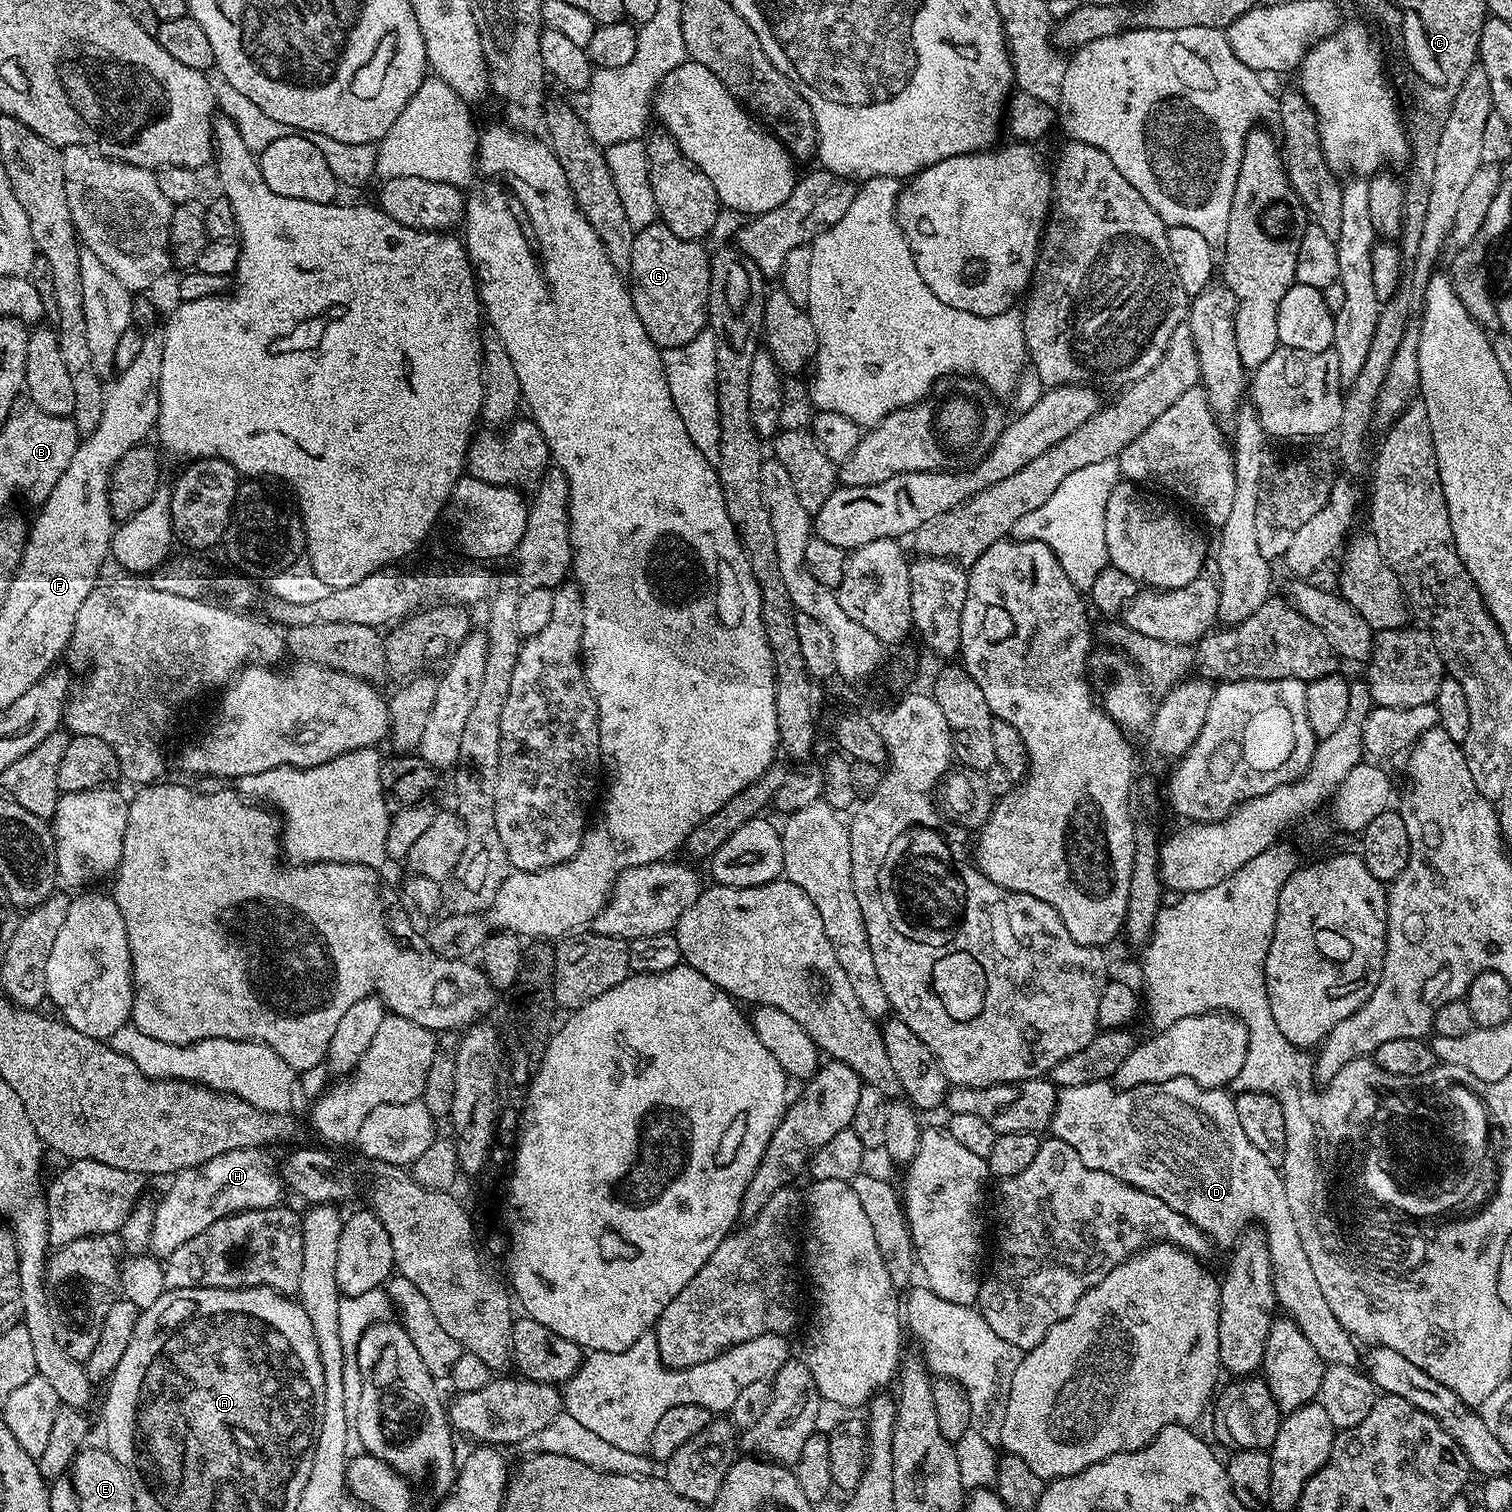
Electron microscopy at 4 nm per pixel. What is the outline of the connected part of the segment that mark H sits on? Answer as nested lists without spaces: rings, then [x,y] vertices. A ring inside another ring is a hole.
[[[239,1148],[230,1150],[226,1154],[218,1154],[206,1162],[202,1162],[193,1168],[183,1168],[181,1172],[175,1173],[171,1177],[168,1189],[164,1192],[164,1197],[154,1208],[154,1222],[148,1235],[148,1248],[157,1257],[166,1258],[182,1246],[182,1242],[190,1242],[190,1238],[195,1238],[197,1234],[202,1234],[209,1226],[214,1226],[227,1216],[233,1216],[246,1210],[266,1210],[267,1208],[277,1207],[285,1195],[286,1189],[281,1177],[272,1169],[272,1164],[268,1161],[267,1151],[258,1148]]]

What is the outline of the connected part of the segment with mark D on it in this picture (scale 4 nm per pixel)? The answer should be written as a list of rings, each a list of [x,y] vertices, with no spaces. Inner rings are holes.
[[[1185,1076],[1174,1078],[1170,1082],[1162,1082],[1161,1084],[1143,1084],[1134,1090],[1117,1090],[1111,1083],[1103,1080],[1094,1082],[1090,1086],[1061,1088],[1056,1094],[1056,1109],[1052,1115],[1050,1132],[1055,1139],[1066,1142],[1066,1146],[1074,1149],[1078,1154],[1078,1158],[1087,1168],[1109,1172],[1111,1176],[1126,1182],[1130,1186],[1141,1188],[1158,1198],[1162,1198],[1162,1202],[1166,1202],[1166,1206],[1170,1206],[1175,1212],[1182,1214],[1190,1222],[1194,1222],[1194,1226],[1198,1226],[1198,1230],[1202,1230],[1213,1245],[1221,1244],[1225,1250],[1231,1249],[1235,1245],[1236,1237],[1245,1228],[1255,1224],[1259,1225],[1265,1238],[1268,1239],[1268,1253],[1272,1263],[1272,1285],[1274,1286],[1277,1305],[1281,1309],[1285,1308],[1288,1311],[1285,1312],[1287,1319],[1294,1321],[1304,1331],[1310,1346],[1314,1346],[1314,1350],[1318,1350],[1318,1354],[1323,1358],[1325,1365],[1355,1365],[1358,1360],[1358,1352],[1356,1356],[1357,1341],[1344,1329],[1342,1322],[1338,1322],[1338,1318],[1334,1318],[1334,1310],[1330,1310],[1330,1305],[1326,1303],[1326,1298],[1322,1298],[1322,1286],[1318,1286],[1318,1278],[1314,1278],[1314,1269],[1310,1266],[1310,1258],[1306,1258],[1306,1250],[1302,1250],[1302,1238],[1298,1238],[1298,1226],[1294,1226],[1293,1216],[1291,1216],[1289,1211],[1289,1203],[1286,1202],[1285,1187],[1283,1186],[1281,1173],[1278,1171],[1277,1165],[1266,1162],[1266,1157],[1250,1143],[1250,1138],[1246,1138],[1246,1134],[1242,1130],[1242,1122],[1238,1122],[1236,1101],[1231,1095],[1228,1097],[1226,1093],[1227,1091],[1224,1088],[1203,1088],[1198,1086],[1198,1082],[1194,1082]]]

